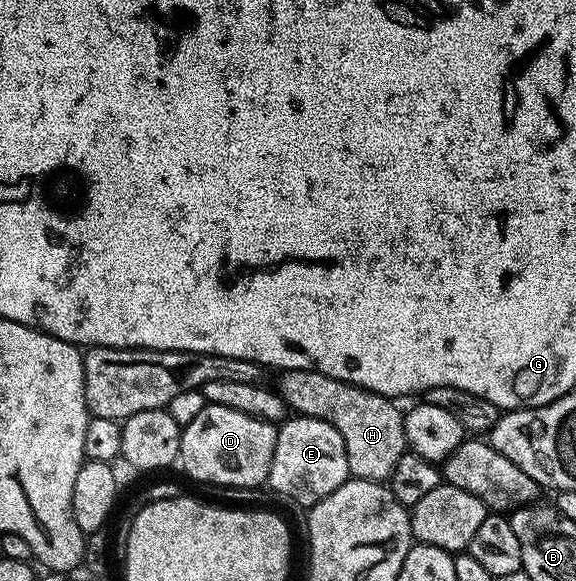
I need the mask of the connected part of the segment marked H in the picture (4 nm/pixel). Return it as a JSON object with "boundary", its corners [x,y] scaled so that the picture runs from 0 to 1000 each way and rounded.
{"boundary":[[[502,637],[490,645],[488,683],[514,714],[528,719],[561,719],[585,737],[609,793],[608,821],[632,823],[642,830],[677,824],[700,781],[708,780],[707,737],[701,714],[684,690],[611,664],[543,637]]]}

